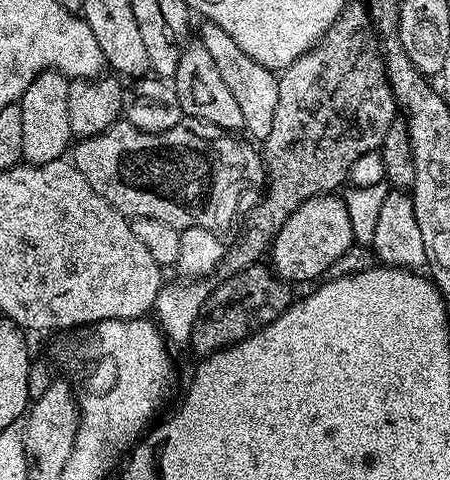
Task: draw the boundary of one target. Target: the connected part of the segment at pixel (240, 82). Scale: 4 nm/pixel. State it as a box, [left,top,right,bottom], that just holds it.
[197,20,279,139]

